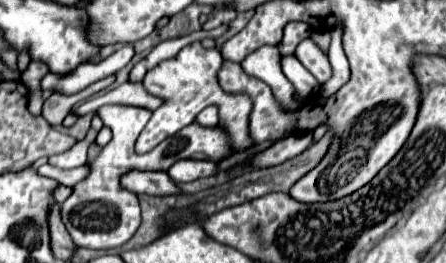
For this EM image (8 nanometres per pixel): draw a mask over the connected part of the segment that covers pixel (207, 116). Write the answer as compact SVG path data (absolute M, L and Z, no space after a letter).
M215 107L203 109L203 111L197 115L195 121L197 121L201 127L215 127L215 125L217 125L217 111L215 111Z

